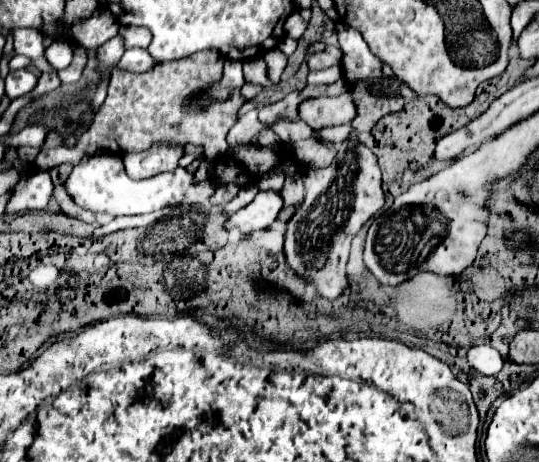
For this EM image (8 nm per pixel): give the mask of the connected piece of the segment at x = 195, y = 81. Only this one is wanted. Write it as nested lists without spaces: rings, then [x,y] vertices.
[[[211,49],[199,51],[191,57],[175,59],[175,61],[157,61],[151,71],[133,73],[117,67],[111,70],[109,93],[105,103],[99,107],[95,121],[91,127],[79,137],[77,147],[55,147],[55,149],[41,149],[35,163],[43,169],[53,169],[61,163],[77,165],[83,153],[93,153],[95,149],[103,147],[113,153],[125,155],[133,151],[147,151],[155,143],[165,145],[203,145],[207,159],[215,159],[227,153],[225,135],[237,121],[237,111],[243,105],[243,97],[239,93],[231,93],[225,103],[215,103],[207,107],[199,115],[189,115],[183,111],[181,103],[185,97],[195,93],[197,89],[209,85],[211,81],[219,79],[223,73],[225,57]]]

